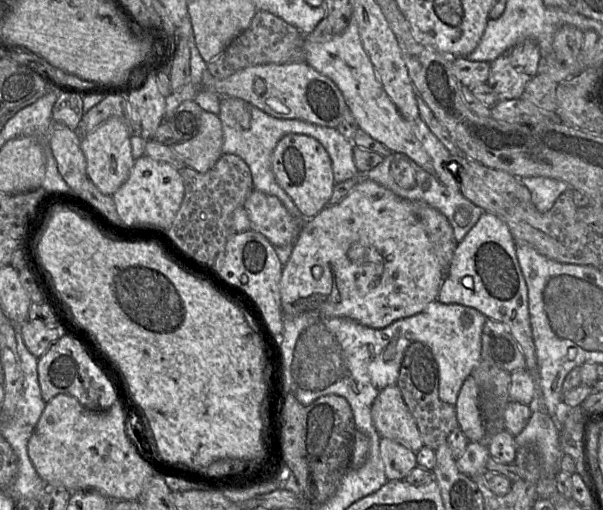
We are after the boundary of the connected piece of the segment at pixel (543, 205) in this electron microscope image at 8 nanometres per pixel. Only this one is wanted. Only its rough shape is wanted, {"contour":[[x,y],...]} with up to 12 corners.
{"contour":[[524,177],[540,212],[550,210],[570,189],[567,183],[547,177]]}

